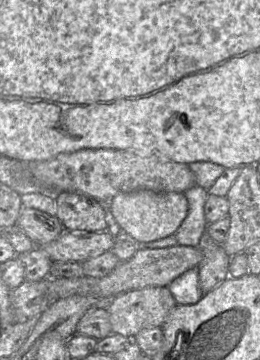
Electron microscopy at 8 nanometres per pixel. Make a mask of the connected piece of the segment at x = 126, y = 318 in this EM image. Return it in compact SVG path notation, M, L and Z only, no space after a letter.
M147 287L117 295L106 303L112 334L120 334L132 339L143 329L161 328L176 305L177 303L167 287Z

